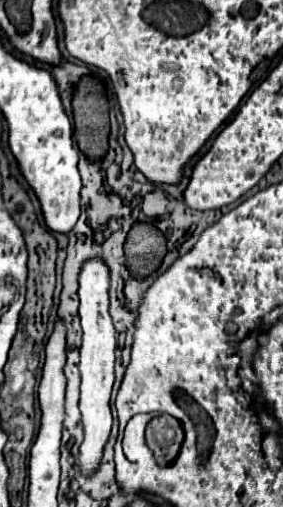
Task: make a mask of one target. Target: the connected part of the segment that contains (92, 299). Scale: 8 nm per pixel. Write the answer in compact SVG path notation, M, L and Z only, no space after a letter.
M96 256L84 260L80 274L78 274L78 296L80 296L80 320L84 330L84 340L80 348L80 412L84 424L84 442L80 446L80 472L82 476L90 478L98 472L104 446L110 438L112 428L112 414L110 414L110 392L114 384L114 352L116 352L116 330L112 324L110 308L110 270L106 262Z

